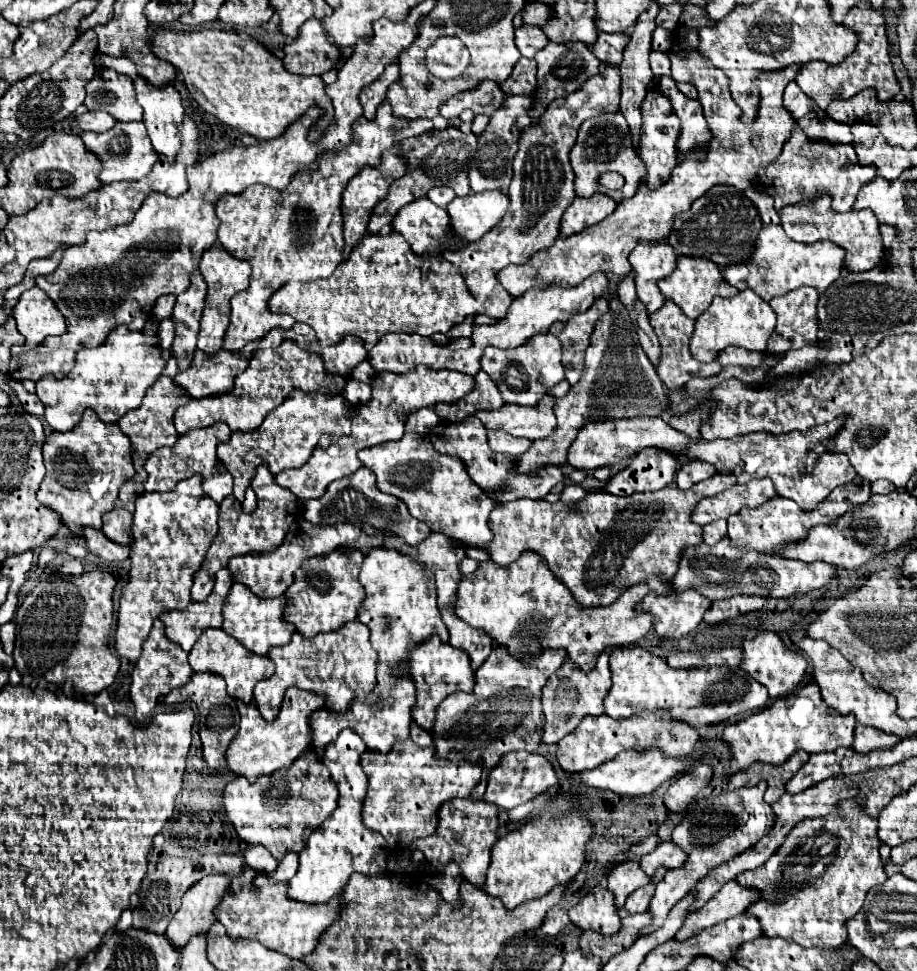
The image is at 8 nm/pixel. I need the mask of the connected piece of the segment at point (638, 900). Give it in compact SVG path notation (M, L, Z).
M648 883L640 889L636 889L636 893L632 893L632 897L628 897L626 905L618 911L620 917L628 917L634 913L646 913L648 905L652 901L652 893L654 893L654 883Z

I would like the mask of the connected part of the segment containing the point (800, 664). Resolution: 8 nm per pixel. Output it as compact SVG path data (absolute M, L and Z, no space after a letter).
M772 631L760 633L752 641L744 641L742 649L744 649L744 659L740 663L740 669L750 673L752 677L756 677L768 689L772 699L780 699L780 697L796 691L798 683L806 675L806 659L798 651L788 649L778 633L772 633Z

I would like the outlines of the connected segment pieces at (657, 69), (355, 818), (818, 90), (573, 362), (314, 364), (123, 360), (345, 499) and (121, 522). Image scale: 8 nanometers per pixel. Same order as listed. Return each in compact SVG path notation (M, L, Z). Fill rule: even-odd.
M651 51L651 69L654 77L671 76L671 61L668 54Z
M352 729L340 731L338 739L328 743L322 753L322 763L330 769L330 779L340 789L336 811L310 833L304 849L300 851L298 873L290 879L288 897L304 903L326 903L344 889L352 873L364 873L378 877L386 873L388 843L380 833L368 829L362 821L362 799L368 793L368 777L360 765L360 757L366 753L366 745Z
M860 1L860 5L856 5L848 11L844 25L858 31L858 35L860 35L860 43L854 49L854 53L850 53L838 65L826 65L824 61L806 63L800 71L800 75L796 77L798 87L808 97L812 97L820 109L826 109L832 99L850 99L866 87L874 87L880 101L890 101L900 91L900 83L894 75L890 53L888 53L888 35L886 35L884 13L872 9L872 5L868 5L868 1Z
M598 297L588 311L572 317L566 323L554 323L550 329L562 341L562 365L570 385L576 385L582 375L584 351L590 345L592 329L596 321L608 313L608 305L610 301L606 297Z
M284 341L276 349L260 349L250 359L250 365L244 373L240 373L234 381L232 393L222 393L220 397L204 397L192 399L188 405L176 409L174 425L182 435L192 429L202 429L212 423L224 421L232 431L254 431L264 421L268 411L276 409L288 393L296 387L302 391L320 391L320 393L342 393L346 385L344 377L334 377L324 373L324 363L318 353L310 353L300 349L294 341Z
M116 327L104 345L78 351L76 365L64 379L58 381L52 375L42 377L36 383L36 395L44 403L44 417L54 431L72 429L72 425L80 421L84 409L94 409L106 423L118 423L130 409L140 407L144 393L156 383L164 365L166 363L160 359L158 337L144 337L126 327Z
M360 467L356 473L340 481L334 481L320 499L308 499L308 501L300 499L300 505L302 505L302 515L316 525L354 523L354 525L372 525L374 529L392 529L392 533L396 533L410 545L418 545L424 537L430 535L430 529L408 513L404 501L380 493L380 489L376 489L376 475L372 475L368 467Z
M116 507L112 511L108 511L102 517L102 533L110 539L116 541L120 545L128 545L132 541L132 533L130 533L130 525L132 525L132 513Z

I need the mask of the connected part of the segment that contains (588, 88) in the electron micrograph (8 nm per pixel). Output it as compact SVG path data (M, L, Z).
M606 65L596 77L590 77L582 89L570 93L568 97L554 99L552 105L544 111L536 125L530 125L522 131L518 141L518 153L514 157L514 175L508 187L510 209L504 219L488 231L480 241L468 245L462 251L448 251L444 259L462 265L464 279L470 293L480 301L478 313L490 317L506 317L512 297L496 281L496 273L510 263L526 263L530 255L546 249L554 243L560 233L560 217L566 207L576 199L574 191L574 173L570 167L568 153L576 143L578 127L582 121L596 117L602 111L616 111L620 103L620 71L618 67Z

